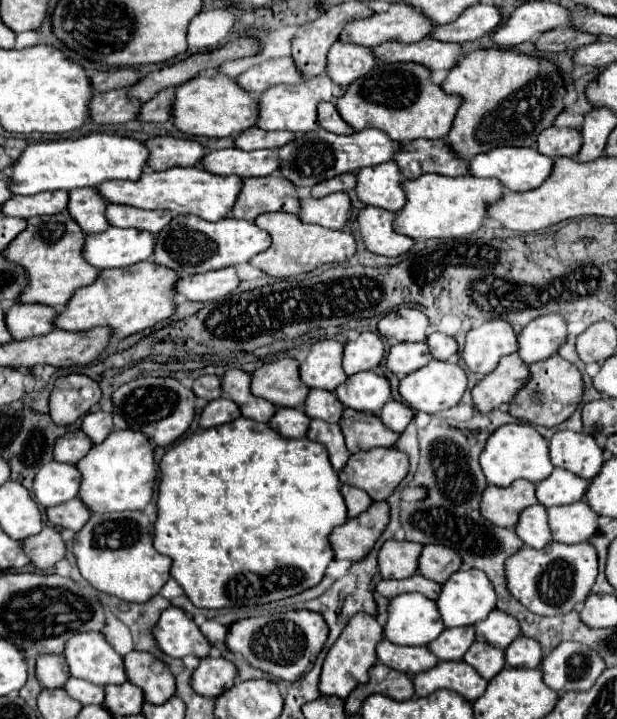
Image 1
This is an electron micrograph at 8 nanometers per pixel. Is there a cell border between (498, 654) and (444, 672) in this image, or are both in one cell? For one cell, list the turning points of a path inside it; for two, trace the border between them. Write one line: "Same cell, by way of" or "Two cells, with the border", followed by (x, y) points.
Two cells, with the border (463, 660), (466, 663), (468, 663), (470, 667), (473, 667), (478, 672), (478, 675), (482, 676), (482, 679), (486, 679), (486, 681), (488, 682)

